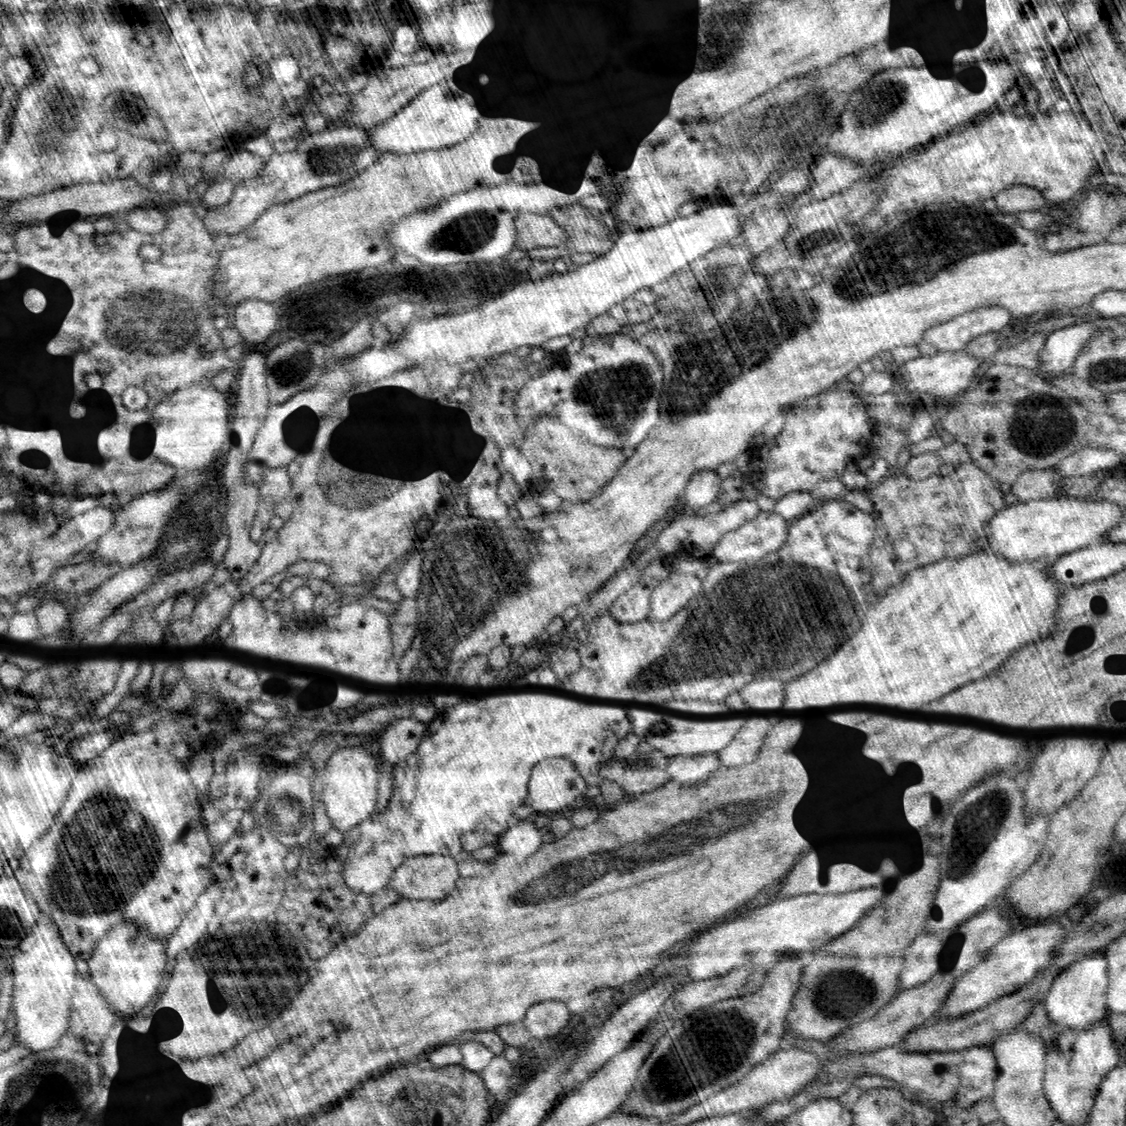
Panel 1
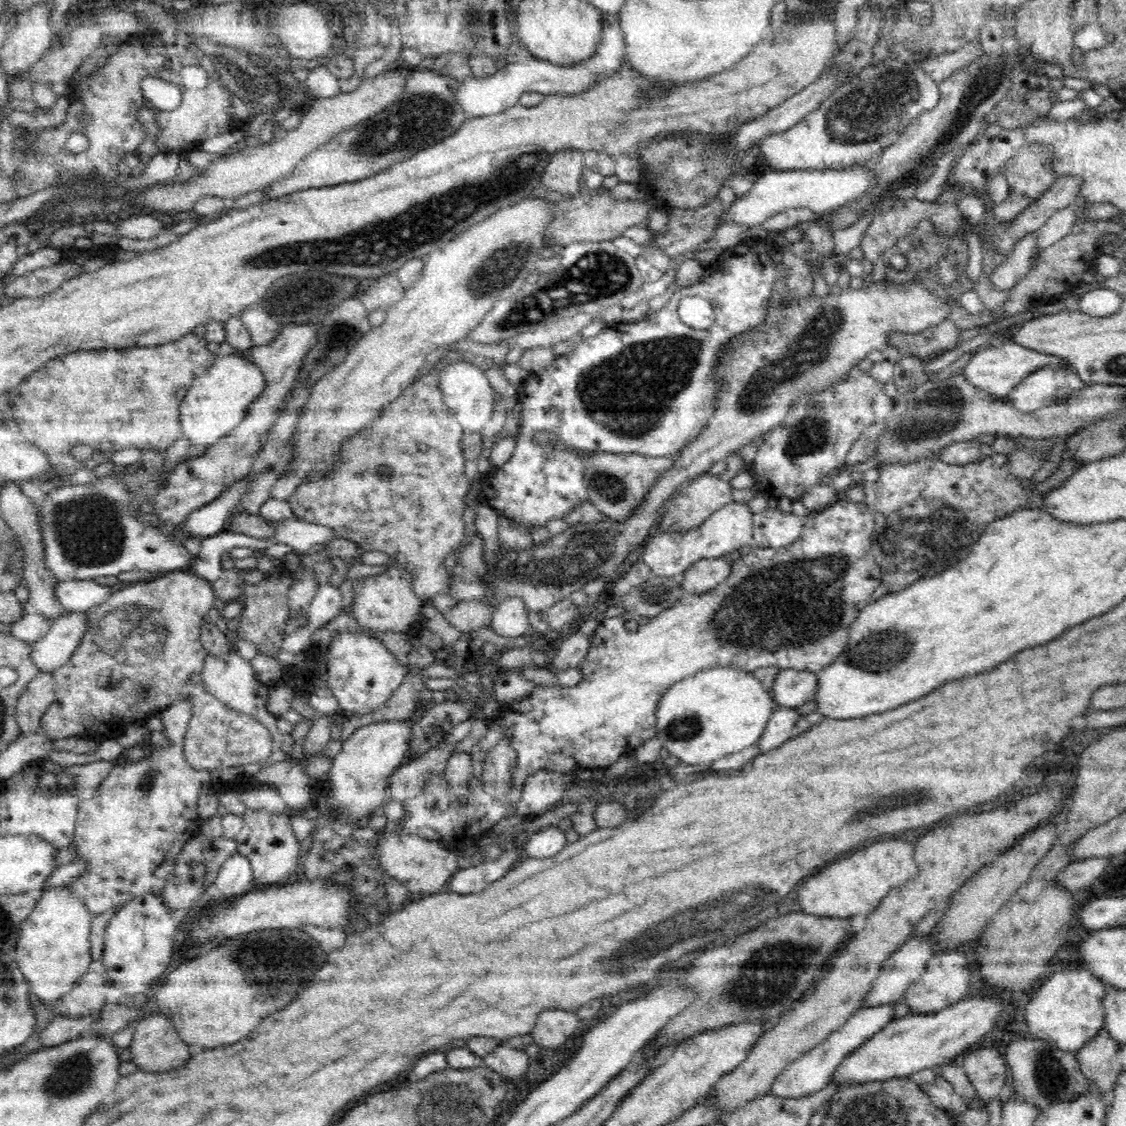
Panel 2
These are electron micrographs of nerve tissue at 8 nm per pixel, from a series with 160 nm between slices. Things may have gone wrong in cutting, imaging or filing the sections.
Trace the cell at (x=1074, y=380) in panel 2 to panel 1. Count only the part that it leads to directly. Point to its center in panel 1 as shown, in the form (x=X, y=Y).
(x=1063, y=347)

